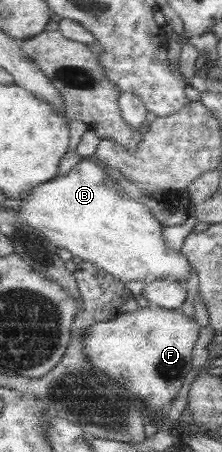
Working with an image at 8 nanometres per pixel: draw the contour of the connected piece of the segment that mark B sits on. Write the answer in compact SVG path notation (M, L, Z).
M88 158L80 160L68 173L57 176L56 180L36 186L33 190L31 190L31 194L28 195L26 199L22 200L21 207L16 212L17 215L21 217L21 221L23 221L25 225L41 232L41 234L43 234L44 237L46 237L49 242L53 244L53 246L63 248L63 250L68 250L72 256L74 255L82 259L82 261L93 264L93 266L113 276L116 280L131 282L145 280L147 276L153 276L155 277L155 280L165 280L165 278L169 278L169 280L187 281L191 269L193 269L190 260L187 259L187 256L183 255L181 249L177 251L175 249L169 249L169 247L165 246L165 240L163 240L163 230L165 226L160 224L159 220L151 214L150 208L147 208L145 204L142 204L142 200L134 201L129 199L124 191L119 187L119 183L109 176L109 174L107 174L101 166L97 166L95 162Z

